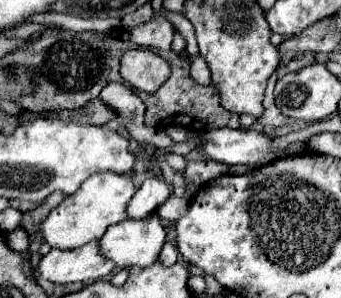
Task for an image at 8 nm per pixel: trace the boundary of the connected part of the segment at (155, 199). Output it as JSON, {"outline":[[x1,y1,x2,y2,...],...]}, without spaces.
{"outline":[[148,177,128,203,128,217,130,219,142,219,154,213,170,195,170,185,164,179]]}

